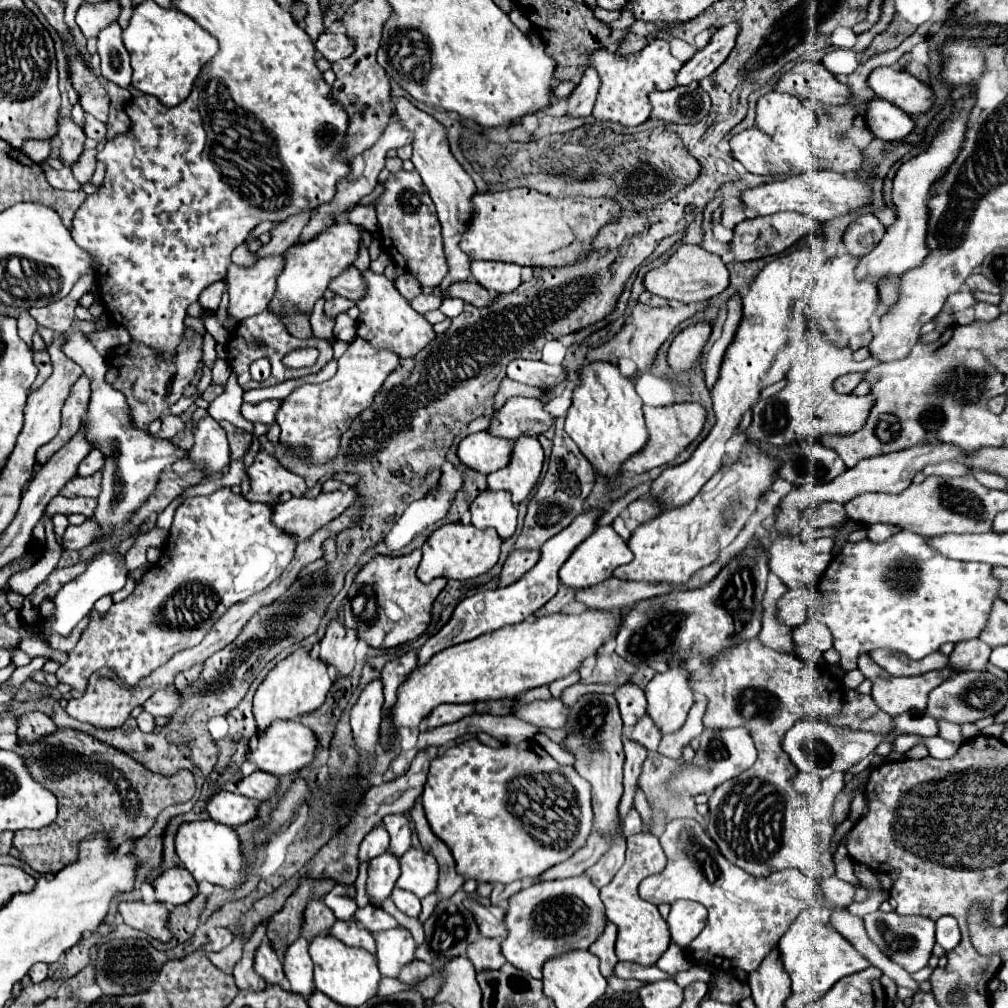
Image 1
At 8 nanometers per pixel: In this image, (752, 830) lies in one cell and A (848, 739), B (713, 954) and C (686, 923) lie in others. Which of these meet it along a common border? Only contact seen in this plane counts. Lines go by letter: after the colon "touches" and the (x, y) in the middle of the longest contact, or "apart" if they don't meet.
A: touches (782, 742)
B: touches (733, 863)
C: apart

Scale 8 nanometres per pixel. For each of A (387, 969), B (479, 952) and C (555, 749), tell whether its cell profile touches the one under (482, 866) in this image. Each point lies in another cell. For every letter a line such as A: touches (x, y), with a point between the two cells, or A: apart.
A: apart
B: apart
C: touches (550, 754)

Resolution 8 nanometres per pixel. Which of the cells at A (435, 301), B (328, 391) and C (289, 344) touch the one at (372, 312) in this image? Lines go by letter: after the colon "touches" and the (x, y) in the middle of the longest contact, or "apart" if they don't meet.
A: touches (415, 310)
B: touches (378, 349)
C: apart

